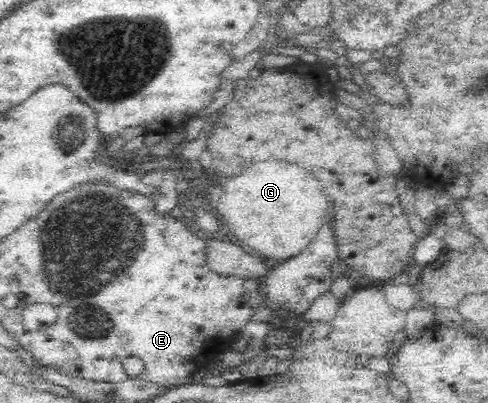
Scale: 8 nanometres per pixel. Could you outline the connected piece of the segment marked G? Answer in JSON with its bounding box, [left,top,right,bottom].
[214,159,330,259]

